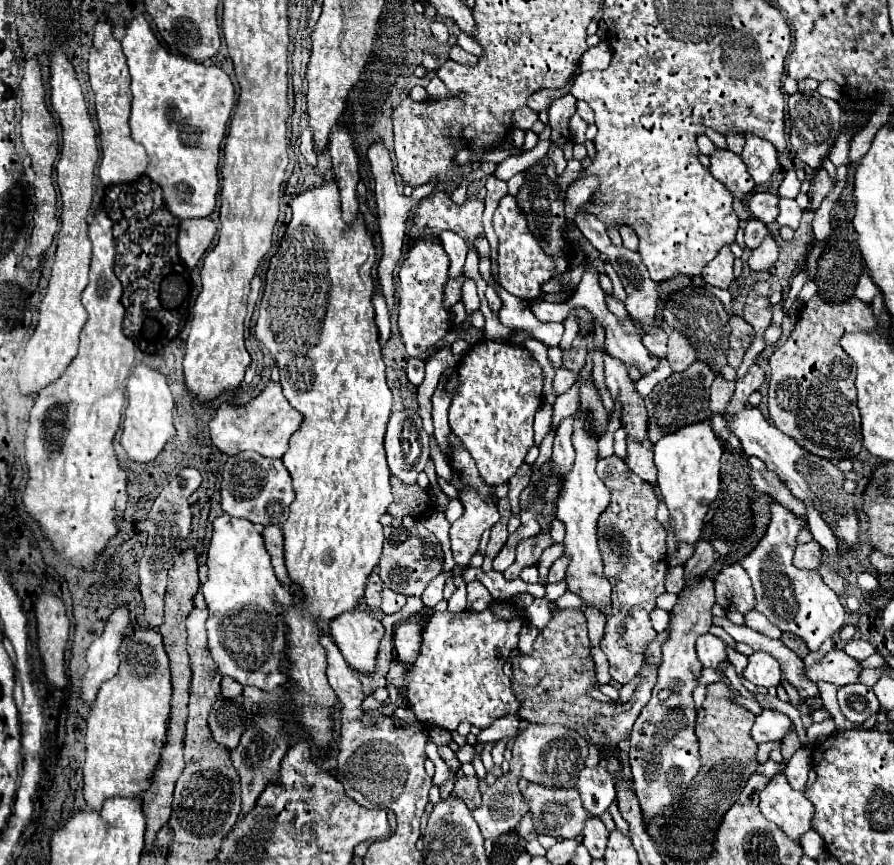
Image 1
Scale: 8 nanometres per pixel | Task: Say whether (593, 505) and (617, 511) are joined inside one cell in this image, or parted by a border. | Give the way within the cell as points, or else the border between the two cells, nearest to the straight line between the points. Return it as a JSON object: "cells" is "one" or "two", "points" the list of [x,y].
{"cells":"two","points":[[599,461],[596,472],[606,483],[607,489],[611,490],[610,505],[600,514],[597,521],[597,537],[603,564]]}

